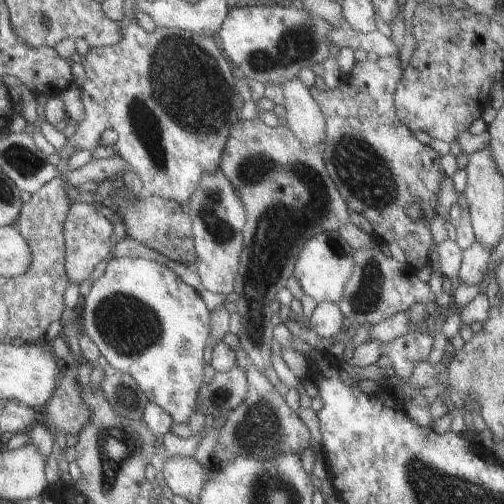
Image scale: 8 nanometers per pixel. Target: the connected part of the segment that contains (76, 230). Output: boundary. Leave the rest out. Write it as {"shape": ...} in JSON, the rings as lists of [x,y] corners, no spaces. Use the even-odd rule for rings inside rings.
{"shape":[[[73,203],[68,210],[64,224],[63,234],[65,238],[65,263],[64,268],[68,274],[69,284],[80,284],[86,280],[96,266],[106,258],[111,259],[114,247],[112,234],[114,226],[97,208],[90,203]]]}

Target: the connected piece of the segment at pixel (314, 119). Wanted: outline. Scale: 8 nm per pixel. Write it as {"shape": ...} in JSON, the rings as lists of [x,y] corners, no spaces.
{"shape":[[[298,77],[283,82],[281,89],[286,110],[283,123],[304,146],[323,145],[326,140],[326,120],[310,90]]]}

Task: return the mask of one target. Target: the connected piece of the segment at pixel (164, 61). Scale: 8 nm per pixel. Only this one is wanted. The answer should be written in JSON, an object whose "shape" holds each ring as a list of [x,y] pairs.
{"shape":[[[127,16],[118,22],[118,26],[120,40],[116,44],[90,48],[88,54],[81,57],[86,76],[80,87],[84,118],[68,138],[66,146],[55,153],[60,156],[63,165],[80,150],[92,151],[106,128],[114,129],[118,133],[114,149],[138,174],[144,185],[144,194],[174,200],[187,208],[188,198],[196,192],[204,172],[219,168],[230,128],[234,122],[241,120],[245,101],[219,41],[214,37],[182,28],[168,28],[164,24],[158,24],[153,32],[148,33],[134,18]]]}

